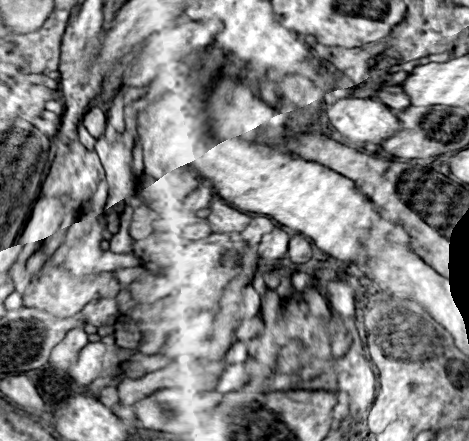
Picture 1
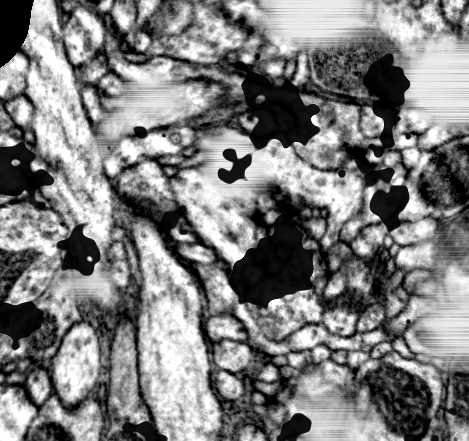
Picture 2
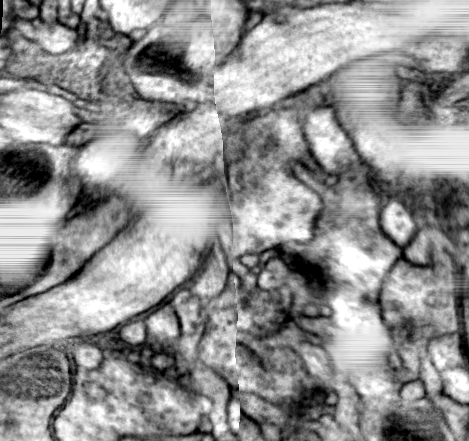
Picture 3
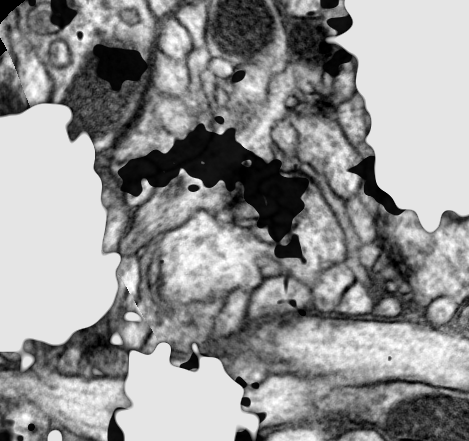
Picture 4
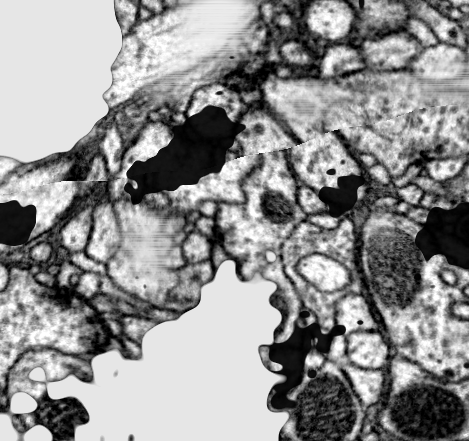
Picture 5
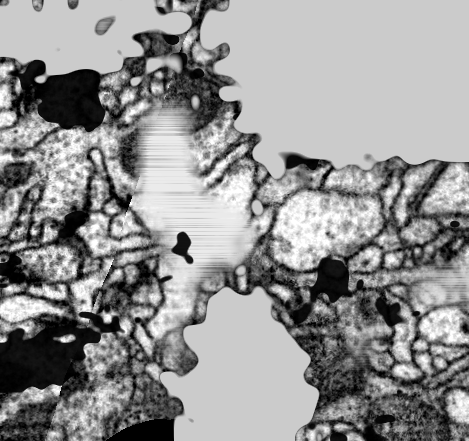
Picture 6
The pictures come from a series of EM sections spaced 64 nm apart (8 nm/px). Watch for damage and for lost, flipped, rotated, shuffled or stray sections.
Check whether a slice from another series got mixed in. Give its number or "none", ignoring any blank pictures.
6

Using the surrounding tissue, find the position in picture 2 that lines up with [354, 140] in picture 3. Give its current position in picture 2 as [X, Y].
[157, 126]

